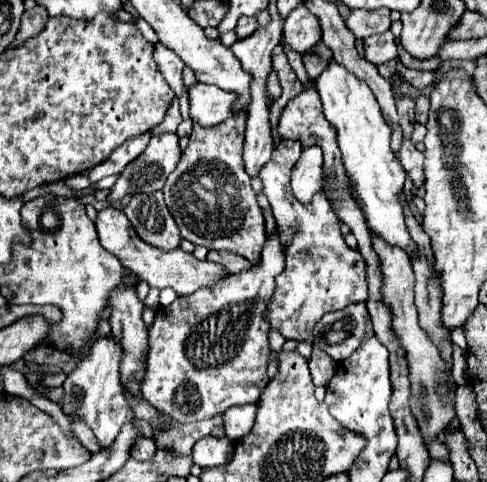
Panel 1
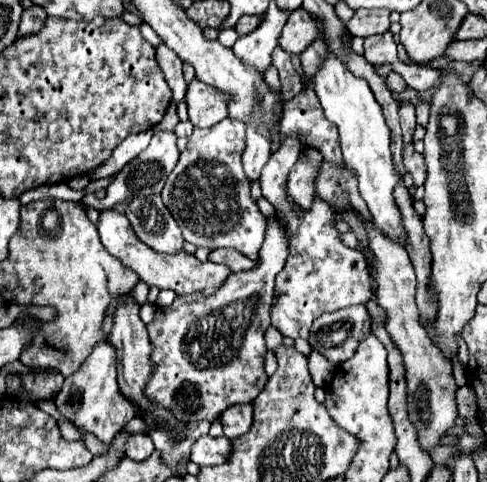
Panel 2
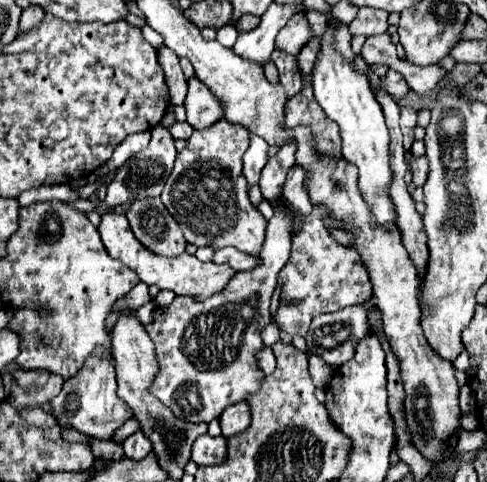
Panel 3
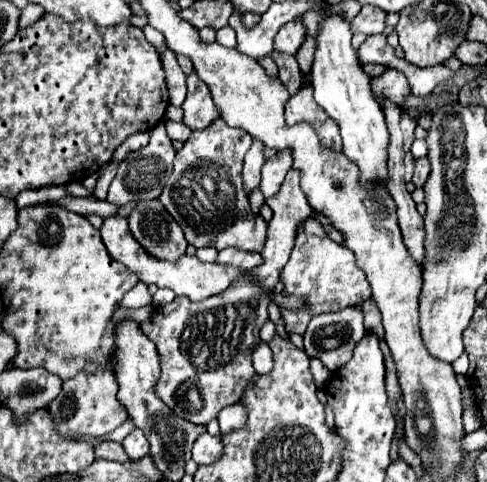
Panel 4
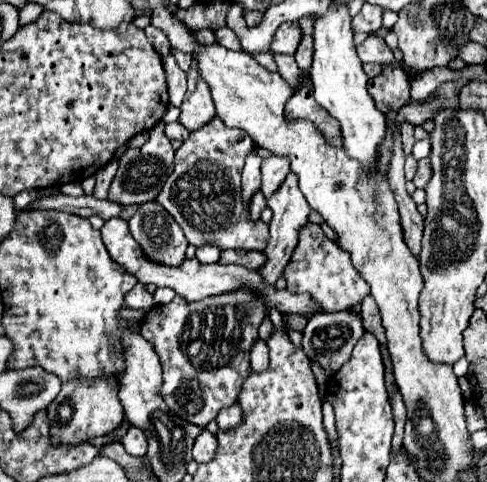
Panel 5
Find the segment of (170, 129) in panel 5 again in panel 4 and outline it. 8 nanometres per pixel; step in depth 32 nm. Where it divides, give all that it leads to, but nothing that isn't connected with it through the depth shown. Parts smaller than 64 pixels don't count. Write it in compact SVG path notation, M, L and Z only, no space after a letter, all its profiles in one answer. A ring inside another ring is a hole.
M168 122L166 130L168 130L168 136L172 140L182 140L182 142L192 134L192 130L186 124L182 124L182 122Z

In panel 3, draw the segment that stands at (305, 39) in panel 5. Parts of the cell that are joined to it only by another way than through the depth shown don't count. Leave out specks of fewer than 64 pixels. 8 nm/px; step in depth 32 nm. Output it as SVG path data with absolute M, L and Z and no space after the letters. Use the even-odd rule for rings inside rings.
M316 34L298 54L298 66L300 66L304 76L310 76L314 72L314 64L316 64L318 52L320 52L320 36Z

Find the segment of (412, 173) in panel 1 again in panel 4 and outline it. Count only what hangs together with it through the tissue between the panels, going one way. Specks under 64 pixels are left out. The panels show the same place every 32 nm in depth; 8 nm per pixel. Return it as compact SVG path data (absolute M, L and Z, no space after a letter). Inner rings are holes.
M418 158L418 160L414 162L414 178L412 178L414 186L422 188L424 182L428 180L428 174L430 174L430 162L428 162L426 158Z

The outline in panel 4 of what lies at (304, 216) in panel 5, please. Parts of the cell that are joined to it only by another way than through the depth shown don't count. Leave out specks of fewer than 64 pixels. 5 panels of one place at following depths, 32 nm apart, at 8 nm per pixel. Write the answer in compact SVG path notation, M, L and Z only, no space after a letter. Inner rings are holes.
M290 170L286 174L286 180L280 192L268 198L266 204L272 208L274 216L268 222L268 238L262 250L264 264L260 264L248 274L242 274L240 280L232 284L232 288L208 300L192 302L192 300L186 300L184 296L178 296L170 304L154 308L150 320L142 324L144 334L156 344L156 352L160 356L162 374L156 386L168 386L168 404L174 404L174 414L194 424L208 424L212 418L220 414L222 408L240 402L240 396L250 388L252 380L256 378L256 370L252 366L252 352L260 344L260 336L258 336L260 328L268 322L270 292L274 290L278 276L290 258L290 250L296 238L296 226L312 214L312 208L308 208L308 198L304 196L304 192L300 192L300 172L296 170Z

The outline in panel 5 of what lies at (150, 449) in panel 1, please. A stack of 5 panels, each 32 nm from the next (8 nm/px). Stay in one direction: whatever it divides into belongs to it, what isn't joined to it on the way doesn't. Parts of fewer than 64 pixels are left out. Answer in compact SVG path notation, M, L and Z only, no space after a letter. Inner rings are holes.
M130 428L128 430L128 434L122 438L122 446L126 448L126 452L130 454L130 456L138 456L138 458L142 458L142 456L146 456L146 450L148 450L148 442L146 442L146 436L144 436L144 432L140 430L140 428Z

